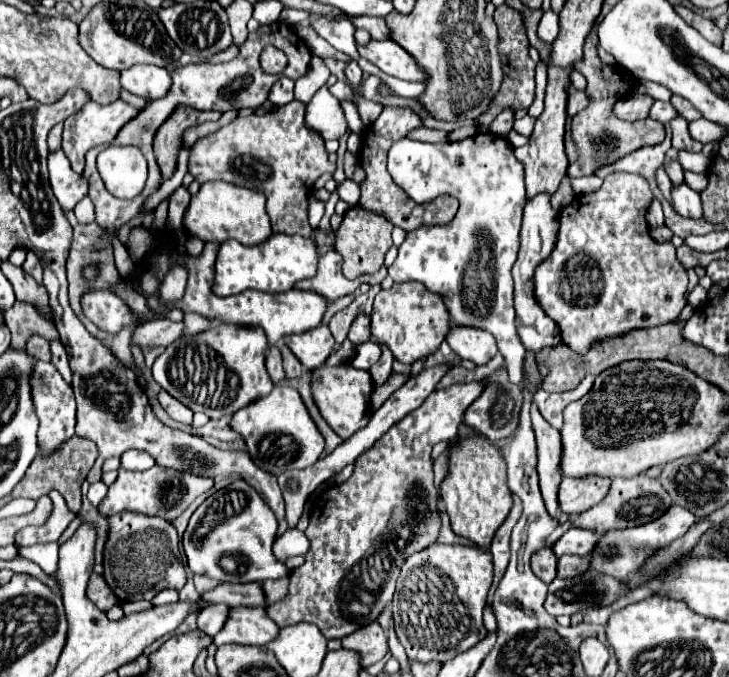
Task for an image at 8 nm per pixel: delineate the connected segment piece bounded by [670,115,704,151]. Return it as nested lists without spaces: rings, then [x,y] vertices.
[[[674,117],[670,121],[672,127],[672,147],[674,149],[684,149],[684,151],[702,151],[702,143],[692,139],[690,131],[688,131],[688,121],[684,117]]]

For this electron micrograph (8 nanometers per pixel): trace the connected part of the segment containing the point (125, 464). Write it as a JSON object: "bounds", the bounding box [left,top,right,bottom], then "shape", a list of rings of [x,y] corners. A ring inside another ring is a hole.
{"bounds":[120,451,154,471],"shape":[[[126,451],[120,457],[120,469],[130,469],[130,471],[144,471],[154,465],[154,459],[148,453],[142,451]]]}

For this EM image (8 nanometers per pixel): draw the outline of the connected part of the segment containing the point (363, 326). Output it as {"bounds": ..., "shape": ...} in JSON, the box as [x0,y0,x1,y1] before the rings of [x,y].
{"bounds":[348,313,370,345],"shape":[[[364,313],[356,315],[356,319],[352,321],[348,339],[350,339],[354,345],[366,343],[366,341],[370,339],[370,317],[368,317],[368,315],[364,315]]]}

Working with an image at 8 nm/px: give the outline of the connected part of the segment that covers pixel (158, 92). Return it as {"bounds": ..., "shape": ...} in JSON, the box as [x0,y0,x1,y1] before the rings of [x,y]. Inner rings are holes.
{"bounds":[120,65,172,101],"shape":[[[136,65],[136,67],[130,67],[128,71],[122,71],[120,83],[122,83],[122,89],[154,101],[164,97],[170,91],[172,75],[164,67]]]}

